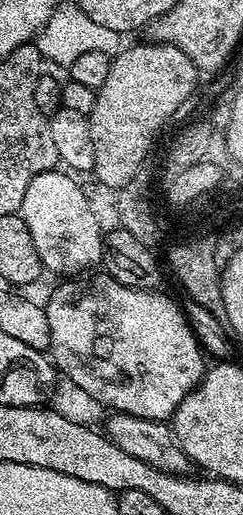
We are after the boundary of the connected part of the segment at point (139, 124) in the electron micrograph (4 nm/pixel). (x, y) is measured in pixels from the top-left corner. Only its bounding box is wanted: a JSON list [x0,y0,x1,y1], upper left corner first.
[88,44,200,192]

